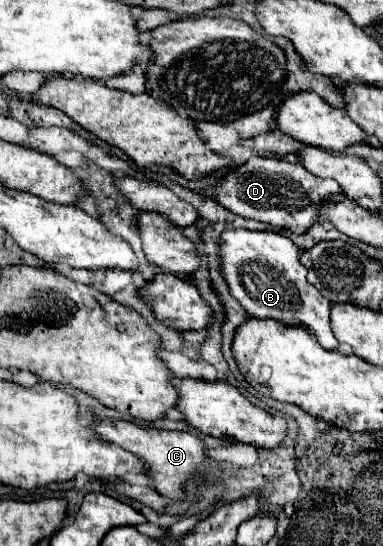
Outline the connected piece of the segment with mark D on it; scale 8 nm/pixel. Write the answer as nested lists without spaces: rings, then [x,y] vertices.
[[[251,157],[245,165],[233,169],[223,179],[221,191],[217,187],[213,195],[235,215],[267,223],[277,231],[293,231],[301,235],[319,221],[319,211],[327,201],[325,197],[333,193],[343,193],[337,181],[317,177],[299,163],[275,157]]]

